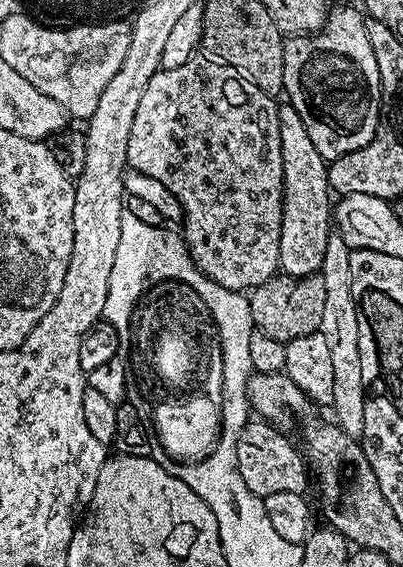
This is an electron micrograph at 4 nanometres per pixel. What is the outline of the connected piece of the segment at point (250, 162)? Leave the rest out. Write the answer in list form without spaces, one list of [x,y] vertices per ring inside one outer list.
[[[195,58],[184,62],[184,66],[161,67],[158,73],[148,82],[144,90],[144,98],[140,98],[140,106],[136,110],[136,118],[132,121],[130,135],[130,154],[128,164],[131,169],[140,174],[148,174],[148,178],[156,178],[156,182],[164,182],[182,207],[184,223],[180,228],[186,241],[186,249],[190,251],[192,262],[212,282],[224,286],[233,292],[245,293],[247,290],[259,288],[273,276],[279,275],[280,269],[280,222],[282,221],[282,183],[284,182],[284,166],[280,154],[280,118],[279,105],[275,97],[264,94],[260,86],[256,86],[241,72],[232,66],[223,64],[213,58]]]

